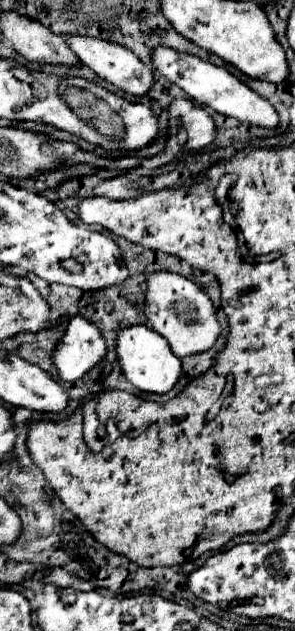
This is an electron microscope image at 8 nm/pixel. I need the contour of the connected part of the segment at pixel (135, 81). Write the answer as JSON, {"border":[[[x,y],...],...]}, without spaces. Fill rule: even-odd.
{"border":[[[63,35],[65,43],[73,49],[73,53],[79,57],[79,61],[87,67],[91,67],[101,79],[113,83],[115,87],[119,87],[121,91],[129,93],[129,95],[145,95],[153,83],[153,71],[149,65],[141,63],[133,51],[125,49],[123,45],[105,41],[105,39],[97,39],[97,37],[87,37],[87,35]]]}

